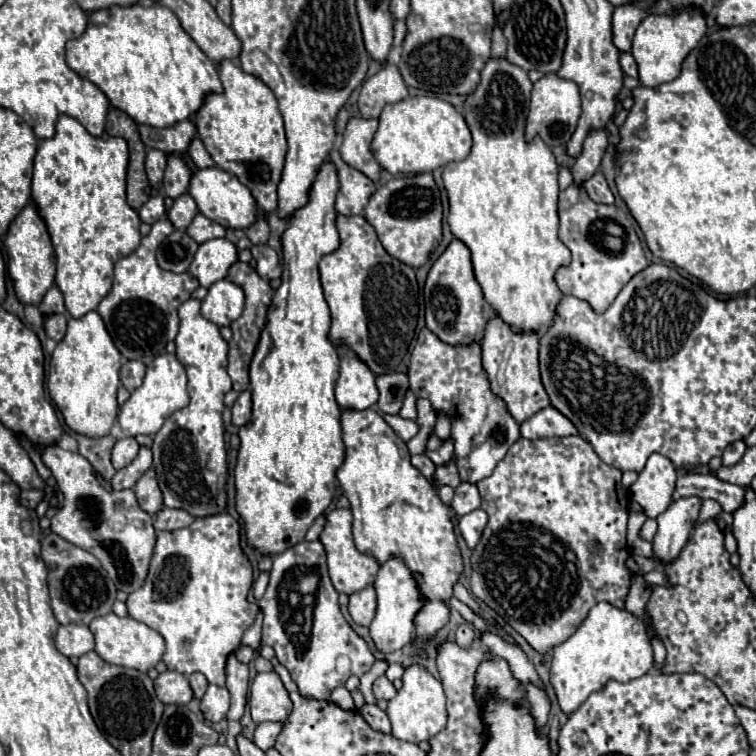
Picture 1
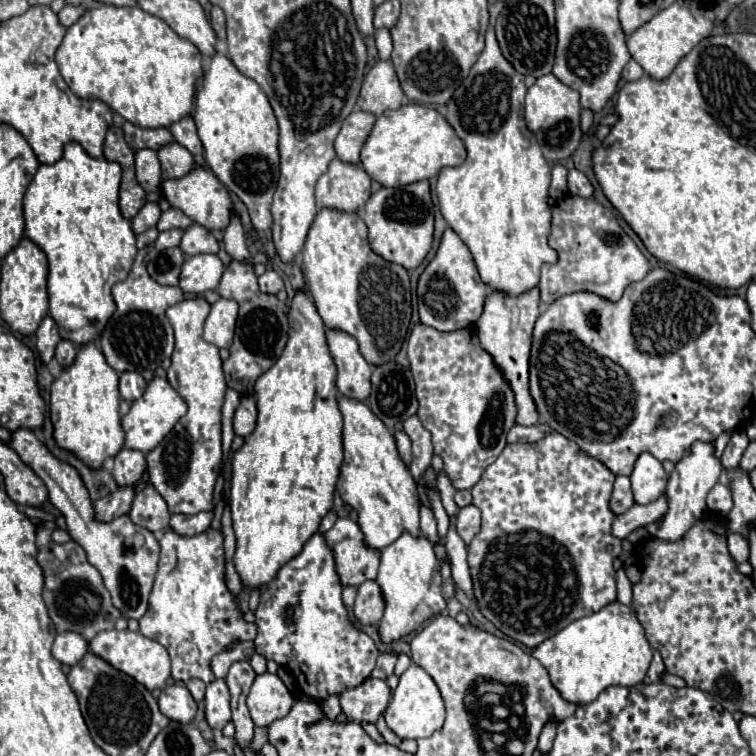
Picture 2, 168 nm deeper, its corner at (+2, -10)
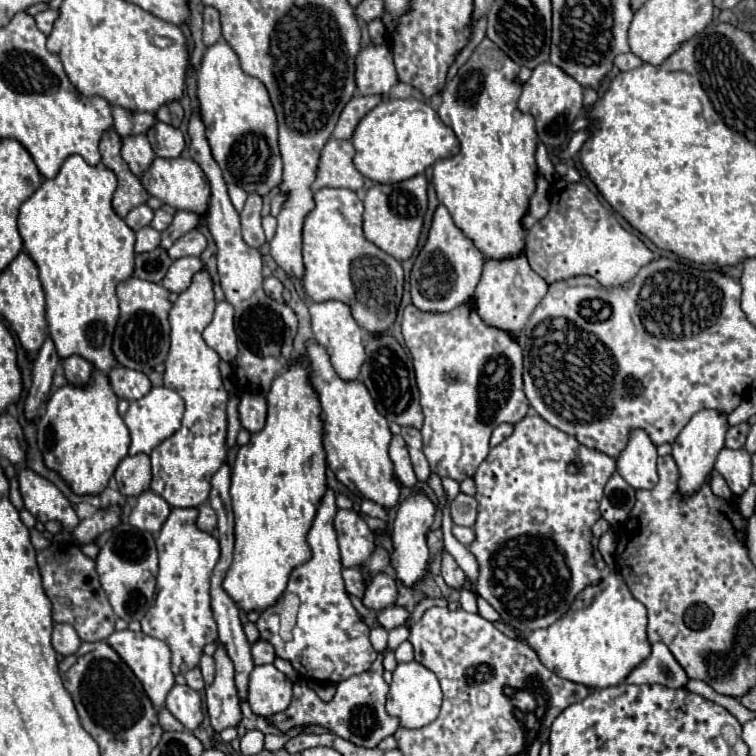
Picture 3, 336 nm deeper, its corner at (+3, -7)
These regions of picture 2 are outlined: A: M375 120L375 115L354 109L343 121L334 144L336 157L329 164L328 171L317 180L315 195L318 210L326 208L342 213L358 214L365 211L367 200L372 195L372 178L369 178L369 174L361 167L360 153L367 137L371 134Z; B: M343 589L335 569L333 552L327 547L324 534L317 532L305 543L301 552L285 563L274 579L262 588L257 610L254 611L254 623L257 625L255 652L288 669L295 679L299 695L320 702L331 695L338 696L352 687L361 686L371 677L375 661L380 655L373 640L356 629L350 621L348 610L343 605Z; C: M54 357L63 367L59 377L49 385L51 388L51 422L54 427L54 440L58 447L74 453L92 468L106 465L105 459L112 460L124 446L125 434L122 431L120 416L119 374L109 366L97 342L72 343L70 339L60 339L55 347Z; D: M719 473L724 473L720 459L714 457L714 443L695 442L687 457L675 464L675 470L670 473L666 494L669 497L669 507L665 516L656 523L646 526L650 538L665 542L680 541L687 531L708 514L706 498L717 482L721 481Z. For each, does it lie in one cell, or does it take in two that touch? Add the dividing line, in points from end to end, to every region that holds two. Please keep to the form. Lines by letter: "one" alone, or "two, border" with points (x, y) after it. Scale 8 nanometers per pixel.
A: two, border (336, 156), (343, 162), (359, 164)
B: one
C: two, border (76, 344), (74, 358), (63, 368)
D: one

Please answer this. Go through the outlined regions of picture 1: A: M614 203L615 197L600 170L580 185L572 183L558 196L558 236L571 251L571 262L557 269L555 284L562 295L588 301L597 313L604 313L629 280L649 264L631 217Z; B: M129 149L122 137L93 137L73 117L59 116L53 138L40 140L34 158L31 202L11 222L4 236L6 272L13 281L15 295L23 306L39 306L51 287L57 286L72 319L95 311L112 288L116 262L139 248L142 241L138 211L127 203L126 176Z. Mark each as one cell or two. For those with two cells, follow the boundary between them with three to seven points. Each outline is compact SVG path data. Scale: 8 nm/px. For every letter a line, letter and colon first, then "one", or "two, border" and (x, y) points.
A: two, border (580, 185), (596, 202), (613, 204)
B: two, border (31, 201), (46, 227), (54, 250), (54, 285)

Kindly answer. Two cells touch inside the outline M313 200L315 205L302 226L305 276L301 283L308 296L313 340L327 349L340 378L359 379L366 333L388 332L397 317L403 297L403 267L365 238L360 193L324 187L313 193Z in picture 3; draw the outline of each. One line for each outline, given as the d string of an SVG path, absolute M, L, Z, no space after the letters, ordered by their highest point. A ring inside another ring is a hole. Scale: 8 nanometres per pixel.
M320 188L313 193L315 205L305 217L302 231L302 259L305 276L301 283L302 290L308 296L308 302L340 300L348 304L352 317L366 333L386 333L393 325L402 300L404 274L401 262L380 250L364 236L362 225L362 196L347 188Z
M340 300L311 301L308 302L308 305L313 340L324 345L324 348L327 349L334 371L343 380L359 379L360 368L365 361L364 339L366 331L352 317L350 306Z

